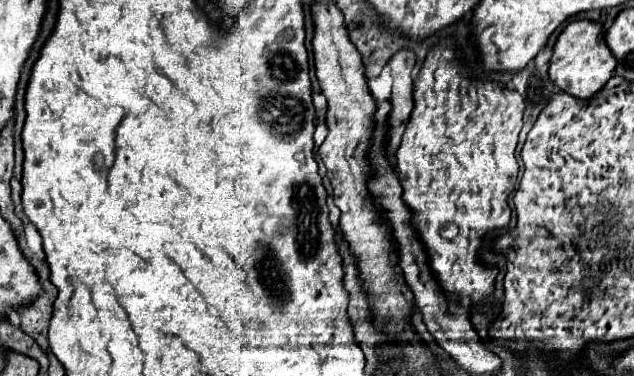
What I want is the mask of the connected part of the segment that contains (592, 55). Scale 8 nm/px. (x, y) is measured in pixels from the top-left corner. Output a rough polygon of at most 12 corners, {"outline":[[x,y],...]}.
{"outline":[[570,21],[550,79],[578,99],[606,85],[616,57],[602,25]]}

